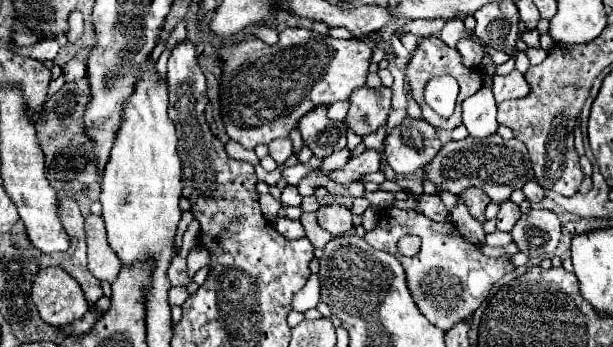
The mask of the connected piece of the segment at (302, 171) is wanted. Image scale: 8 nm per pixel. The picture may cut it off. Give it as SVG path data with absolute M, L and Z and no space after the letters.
M312 156L312 158L305 162L299 162L297 165L287 168L283 171L282 177L288 185L298 186L301 179L307 176L312 170L317 169L323 159Z

